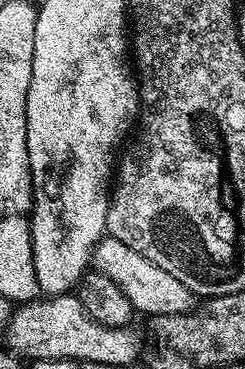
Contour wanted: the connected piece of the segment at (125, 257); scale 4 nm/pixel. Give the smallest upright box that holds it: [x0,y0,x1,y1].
[91,237,195,317]

